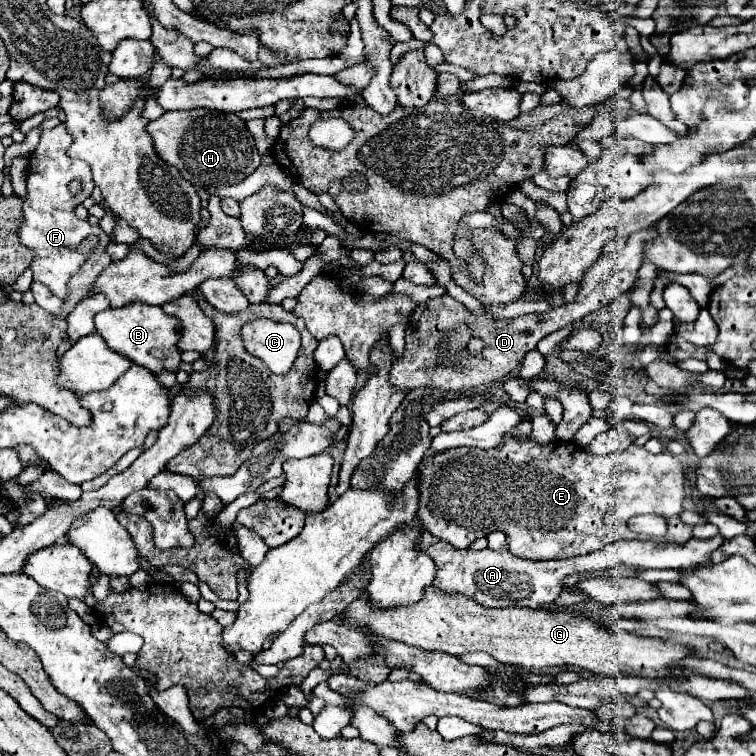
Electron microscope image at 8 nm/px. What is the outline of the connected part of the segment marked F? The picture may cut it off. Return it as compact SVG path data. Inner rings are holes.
M58 124L52 130L42 132L40 144L32 154L32 166L28 168L28 198L24 200L24 222L19 230L19 238L24 246L32 248L36 252L30 268L34 270L34 280L48 286L58 298L66 298L66 284L72 274L78 272L78 268L88 258L84 252L80 252L76 246L90 234L96 234L100 238L100 244L96 250L106 250L110 244L108 234L100 226L90 226L84 220L78 220L74 216L74 206L82 204L94 188L90 166L74 160L66 154L70 148L70 134L62 124ZM80 180L82 190L78 194L70 192L70 182Z

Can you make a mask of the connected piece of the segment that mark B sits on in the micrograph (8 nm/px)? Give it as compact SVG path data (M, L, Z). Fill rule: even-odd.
M134 302L124 308L108 308L94 316L94 324L96 332L106 340L106 344L114 352L130 358L134 364L140 364L154 374L158 374L162 368L178 372L180 352L176 348L176 342L180 338L180 324L160 306L146 306L142 302Z

